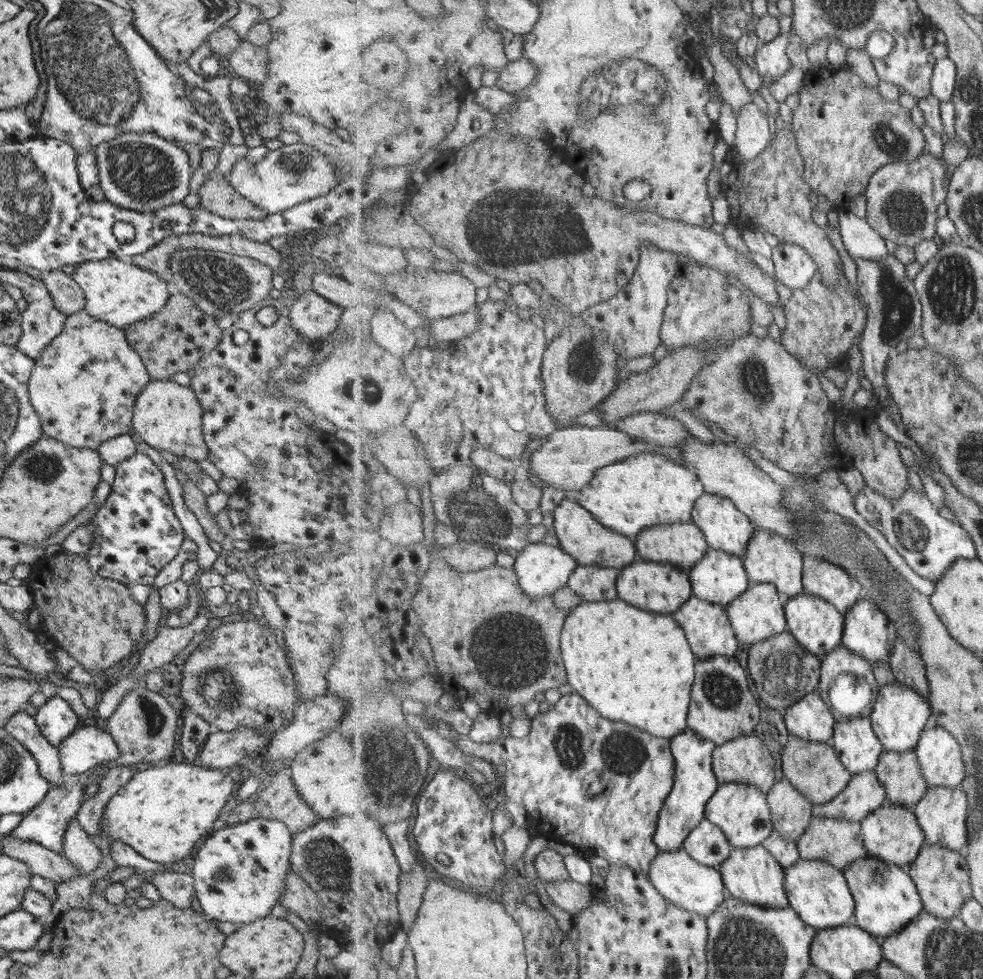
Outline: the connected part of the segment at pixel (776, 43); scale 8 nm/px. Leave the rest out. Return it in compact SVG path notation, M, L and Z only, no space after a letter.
M785 32L771 42L759 44L754 54L754 62L762 77L777 80L792 67L791 60L787 56L787 44L789 34Z

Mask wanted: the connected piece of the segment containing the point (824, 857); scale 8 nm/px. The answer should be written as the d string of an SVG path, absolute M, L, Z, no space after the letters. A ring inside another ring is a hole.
M813 816L805 834L798 840L800 856L807 860L828 861L835 868L844 871L852 862L868 856L861 832L862 824L859 822L852 822L843 817L828 819Z

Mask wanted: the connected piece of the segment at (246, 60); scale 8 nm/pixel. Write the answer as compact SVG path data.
M240 39L240 43L224 64L228 73L261 84L266 79L267 53L263 46Z

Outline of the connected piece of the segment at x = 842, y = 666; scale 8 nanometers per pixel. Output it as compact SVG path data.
M839 646L836 651L832 651L822 657L821 666L821 678L820 687L818 688L823 702L829 706L833 718L836 722L842 721L845 718L844 715L840 714L835 710L829 703L829 688L832 685L833 680L839 676L839 674L849 673L857 676L860 680L869 682L873 686L873 692L875 692L875 699L879 695L880 684L874 674L873 667L869 661L864 657L857 655L856 653L850 652L847 647Z

